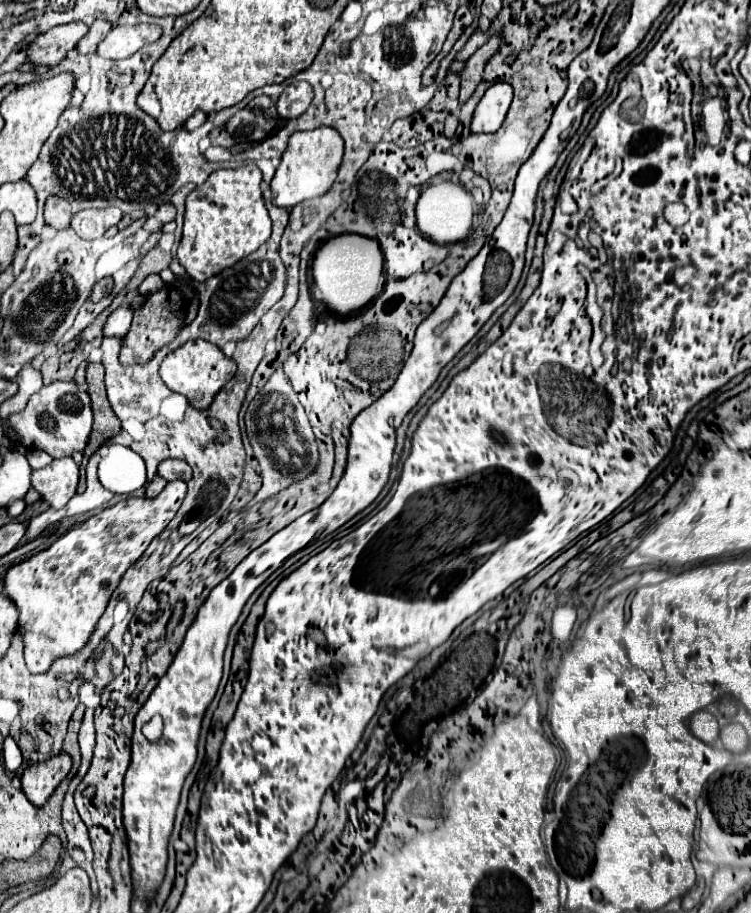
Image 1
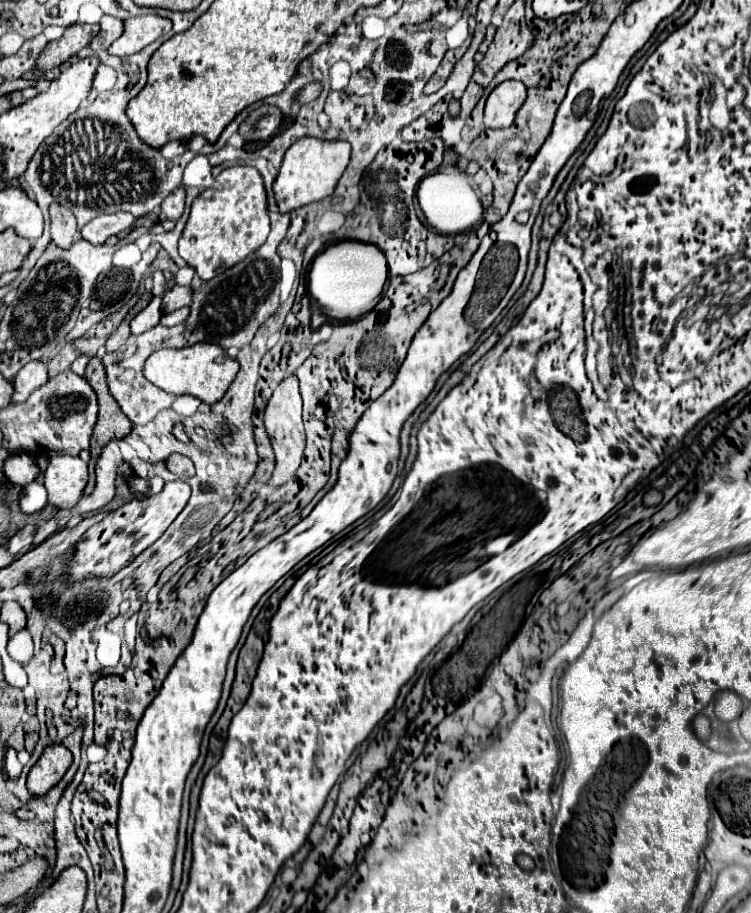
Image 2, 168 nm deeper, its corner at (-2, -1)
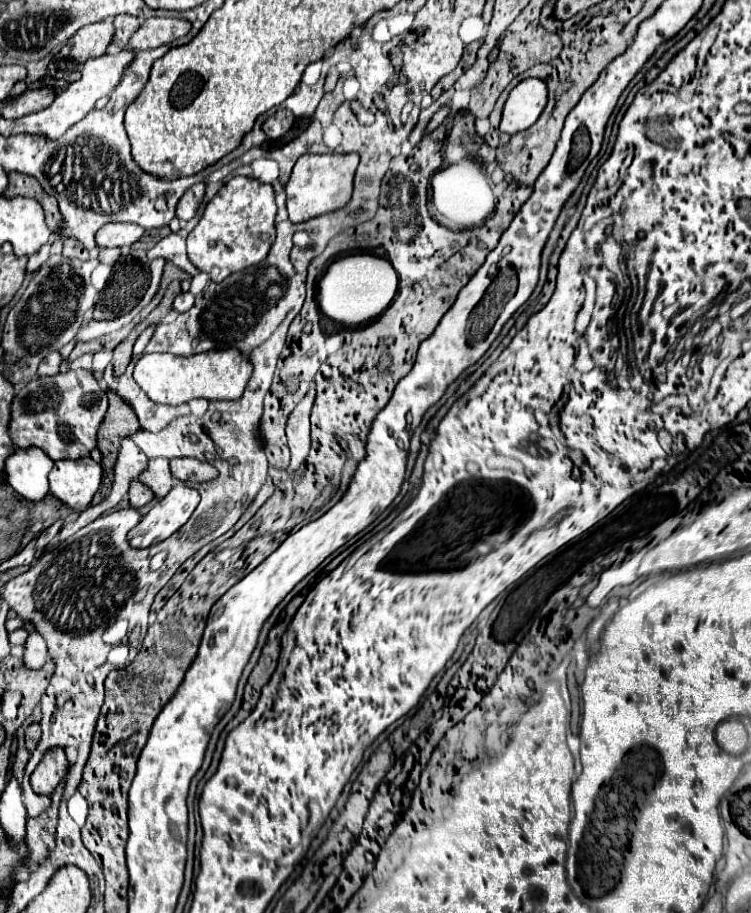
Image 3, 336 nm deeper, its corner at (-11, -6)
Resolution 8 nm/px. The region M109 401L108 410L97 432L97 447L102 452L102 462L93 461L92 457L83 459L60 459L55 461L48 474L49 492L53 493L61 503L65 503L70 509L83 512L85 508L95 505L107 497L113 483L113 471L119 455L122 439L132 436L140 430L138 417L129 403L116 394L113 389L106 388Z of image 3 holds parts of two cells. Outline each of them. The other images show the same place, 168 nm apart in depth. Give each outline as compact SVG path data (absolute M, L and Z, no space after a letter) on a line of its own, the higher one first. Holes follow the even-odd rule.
M106 388L106 394L109 406L97 432L97 447L102 452L103 479L99 490L93 497L92 505L102 502L111 490L114 466L122 439L128 438L140 430L136 412L129 403L116 394L113 389Z
M90 456L76 460L60 459L54 462L48 479L49 492L70 509L81 513L92 505L103 479L103 467Z

